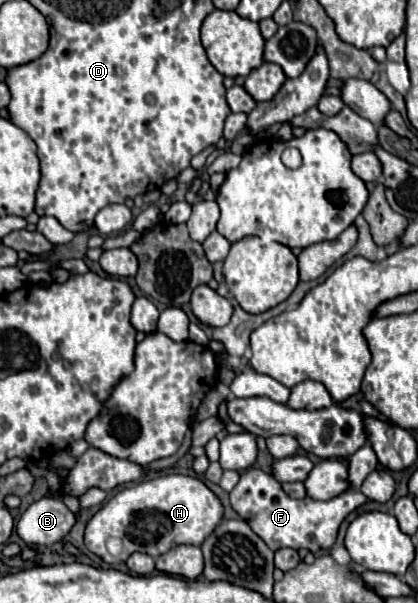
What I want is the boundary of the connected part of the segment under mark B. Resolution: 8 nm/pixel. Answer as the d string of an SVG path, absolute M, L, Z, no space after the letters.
M44 497L26 509L16 529L28 545L54 545L64 541L74 523L74 513L60 499Z

